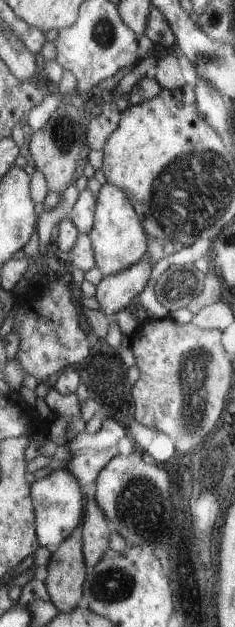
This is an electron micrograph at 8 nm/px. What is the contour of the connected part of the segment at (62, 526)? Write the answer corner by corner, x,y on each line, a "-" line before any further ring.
54,462
47,471
39,474
32,484
33,501
36,502
37,537
39,544
54,548
65,541
83,517
81,485
63,463

